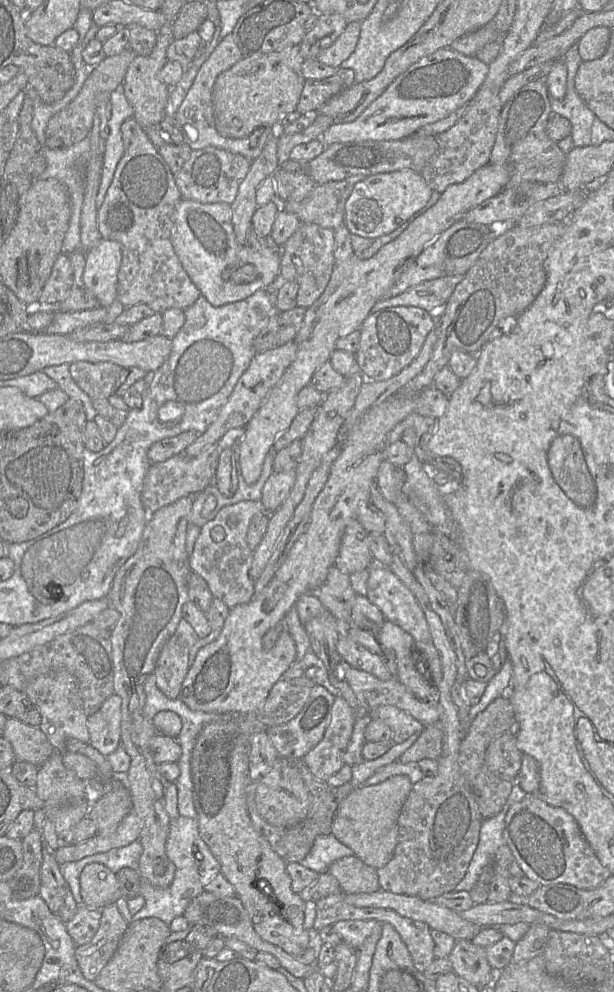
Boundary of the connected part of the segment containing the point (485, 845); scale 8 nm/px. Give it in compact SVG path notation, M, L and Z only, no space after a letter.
M514 783L513 789L502 810L496 816L483 820L477 849L465 877L453 891L470 892L475 886L482 870L490 864L493 864L495 868L495 875L511 877L510 865L515 858L503 836L505 817L511 806L523 800L527 795Z

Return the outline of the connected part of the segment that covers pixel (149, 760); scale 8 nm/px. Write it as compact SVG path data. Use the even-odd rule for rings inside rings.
M182 497L149 515L136 552L118 570L107 595L110 607L116 609L120 614L119 620L111 630L113 685L114 694L120 696L122 700L120 745L131 759L129 769L124 776L124 784L130 792L132 812L140 821L138 841L142 844L143 851L137 870L141 878L158 888L166 888L171 885L176 869L166 854L170 818L164 809L164 794L170 782L160 774L158 765L154 762L151 754L150 742L156 730L143 713L145 704L143 684L146 678L154 672L160 651L176 631L182 620L182 607L189 601L187 580L191 570L185 546L191 507L192 497Z

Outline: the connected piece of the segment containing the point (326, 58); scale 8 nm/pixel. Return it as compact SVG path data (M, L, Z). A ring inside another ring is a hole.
M360 22L347 23L343 33L327 49L316 58L320 63L339 68L340 64L348 59L355 50L360 34Z

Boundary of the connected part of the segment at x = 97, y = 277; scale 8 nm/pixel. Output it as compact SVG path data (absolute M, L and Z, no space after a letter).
M101 239L99 244L86 254L86 265L83 273L85 286L93 293L104 308L114 308L117 305L118 271L122 262L121 246L117 241Z

